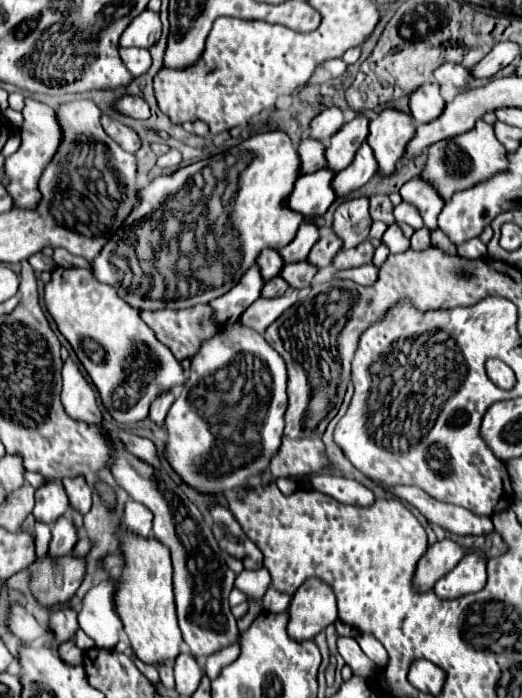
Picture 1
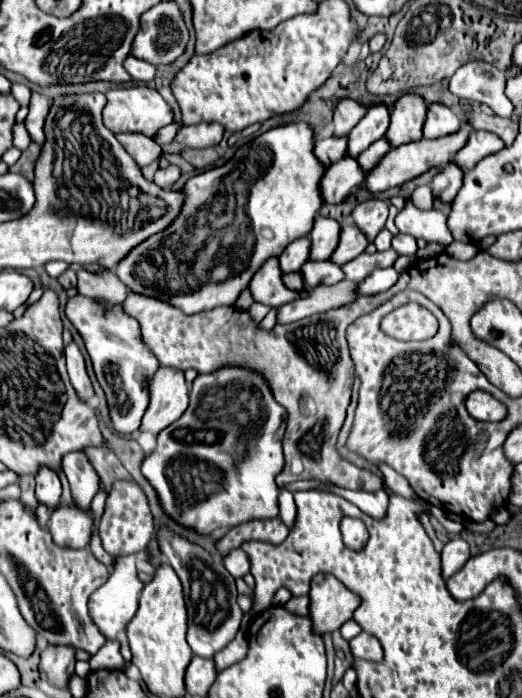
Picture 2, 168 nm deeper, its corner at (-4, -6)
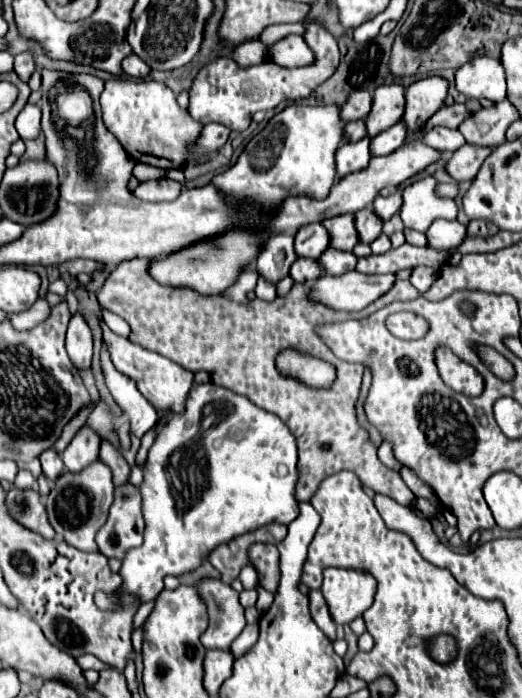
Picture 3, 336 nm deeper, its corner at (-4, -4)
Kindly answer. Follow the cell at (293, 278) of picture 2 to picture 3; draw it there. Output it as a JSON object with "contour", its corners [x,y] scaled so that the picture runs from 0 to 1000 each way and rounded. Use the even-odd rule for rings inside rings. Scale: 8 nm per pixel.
{"contour":[[[567,371],[559,377],[556,394],[567,405],[602,405],[621,388],[613,388],[613,377],[605,377],[605,371]]]}

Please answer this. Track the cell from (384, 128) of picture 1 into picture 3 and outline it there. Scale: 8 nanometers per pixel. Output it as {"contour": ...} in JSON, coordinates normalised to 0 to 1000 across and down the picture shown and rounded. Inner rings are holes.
{"contour":[[[812,110],[778,128],[778,159],[770,173],[785,188],[805,188],[812,176],[851,150],[862,119],[851,110]]]}

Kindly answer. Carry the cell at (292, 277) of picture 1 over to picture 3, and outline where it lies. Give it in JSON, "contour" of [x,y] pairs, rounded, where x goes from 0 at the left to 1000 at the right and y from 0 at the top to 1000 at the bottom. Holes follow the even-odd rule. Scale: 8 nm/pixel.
{"contour":[[[632,354],[628,360],[621,360],[621,365],[609,374],[613,374],[613,380],[621,383],[625,391],[655,394],[655,391],[682,385],[682,371],[686,368],[670,360],[644,360],[644,357]]]}

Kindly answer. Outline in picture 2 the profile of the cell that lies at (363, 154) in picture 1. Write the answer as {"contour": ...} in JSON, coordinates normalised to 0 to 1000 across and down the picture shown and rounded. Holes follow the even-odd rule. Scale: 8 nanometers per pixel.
{"contour":[[[728,199],[716,208],[709,208],[697,219],[690,219],[686,236],[697,242],[697,248],[705,248],[705,242],[713,242],[713,236],[720,236],[720,231],[728,231],[728,225],[736,225],[736,219],[743,219],[743,216],[747,216],[743,202]]]}

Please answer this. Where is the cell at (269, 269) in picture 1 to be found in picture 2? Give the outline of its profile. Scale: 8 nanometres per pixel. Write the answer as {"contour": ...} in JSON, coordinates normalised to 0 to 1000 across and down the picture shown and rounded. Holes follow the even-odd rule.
{"contour":[[[586,340],[567,342],[563,348],[556,348],[544,357],[544,362],[533,368],[540,391],[563,391],[563,388],[571,388],[590,374],[590,357],[594,357],[594,345]]]}

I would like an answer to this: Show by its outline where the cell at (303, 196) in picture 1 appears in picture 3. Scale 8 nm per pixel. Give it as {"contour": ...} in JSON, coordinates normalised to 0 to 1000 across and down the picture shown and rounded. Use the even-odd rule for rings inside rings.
{"contour":[[[697,196],[682,205],[663,202],[648,216],[644,216],[644,242],[648,242],[648,254],[659,254],[674,245],[690,245],[705,236],[705,228],[713,225],[709,216],[709,196]]]}

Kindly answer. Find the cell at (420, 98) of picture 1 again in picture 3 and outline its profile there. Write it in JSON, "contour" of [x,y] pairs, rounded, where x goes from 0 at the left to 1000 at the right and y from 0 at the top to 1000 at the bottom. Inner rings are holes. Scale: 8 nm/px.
{"contour":[[[831,182],[828,188],[812,193],[808,202],[820,211],[847,216],[847,219],[870,219],[874,213],[881,213],[893,205],[877,185],[854,185],[854,182]]]}

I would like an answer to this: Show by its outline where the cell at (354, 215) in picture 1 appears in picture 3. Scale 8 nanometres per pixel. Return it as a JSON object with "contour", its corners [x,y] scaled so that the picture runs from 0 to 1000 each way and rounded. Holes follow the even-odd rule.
{"contour":[[[759,271],[743,282],[724,282],[716,288],[716,302],[736,317],[743,317],[766,297],[770,297],[770,271]]]}

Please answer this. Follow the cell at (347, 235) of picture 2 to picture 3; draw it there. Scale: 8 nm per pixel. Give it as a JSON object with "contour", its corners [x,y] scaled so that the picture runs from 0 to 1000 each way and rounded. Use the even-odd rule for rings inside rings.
{"contour":[[[701,297],[682,305],[682,328],[690,334],[690,348],[713,348],[732,334],[736,317],[713,302],[713,297]]]}

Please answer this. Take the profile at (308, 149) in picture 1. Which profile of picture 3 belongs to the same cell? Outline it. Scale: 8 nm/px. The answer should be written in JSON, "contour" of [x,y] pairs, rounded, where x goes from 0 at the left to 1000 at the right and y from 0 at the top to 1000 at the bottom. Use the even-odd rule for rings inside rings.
{"contour":[[[674,173],[659,182],[659,191],[663,191],[663,199],[670,202],[690,202],[693,196],[701,196],[701,182],[697,182],[697,173]]]}

